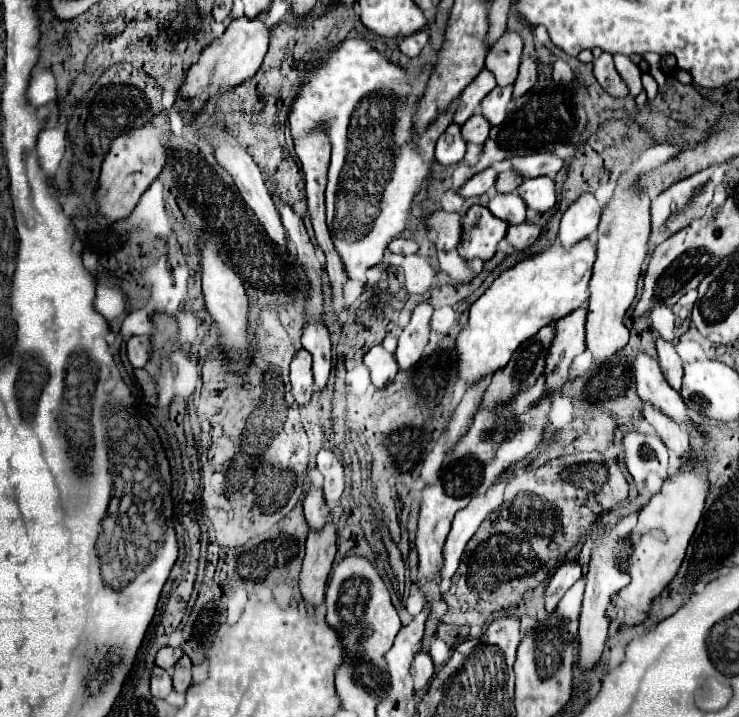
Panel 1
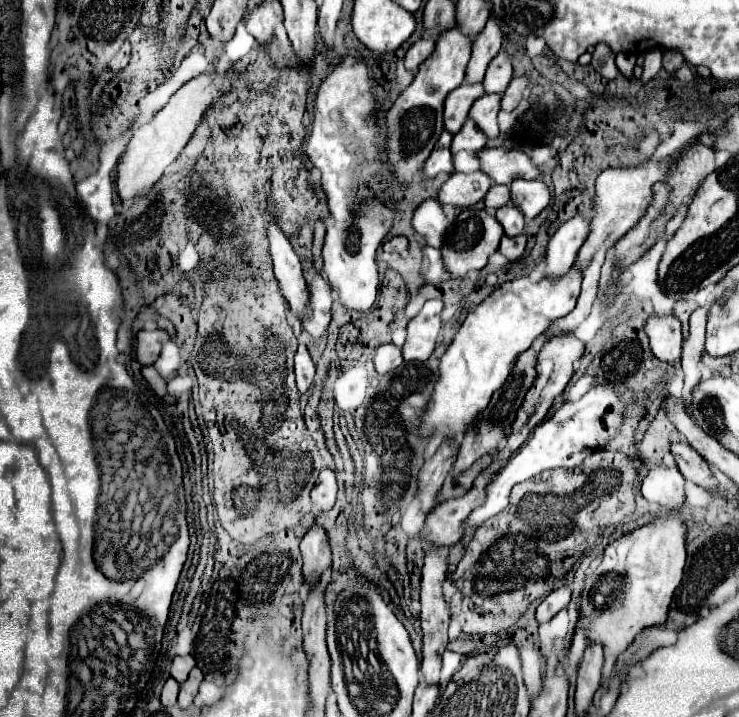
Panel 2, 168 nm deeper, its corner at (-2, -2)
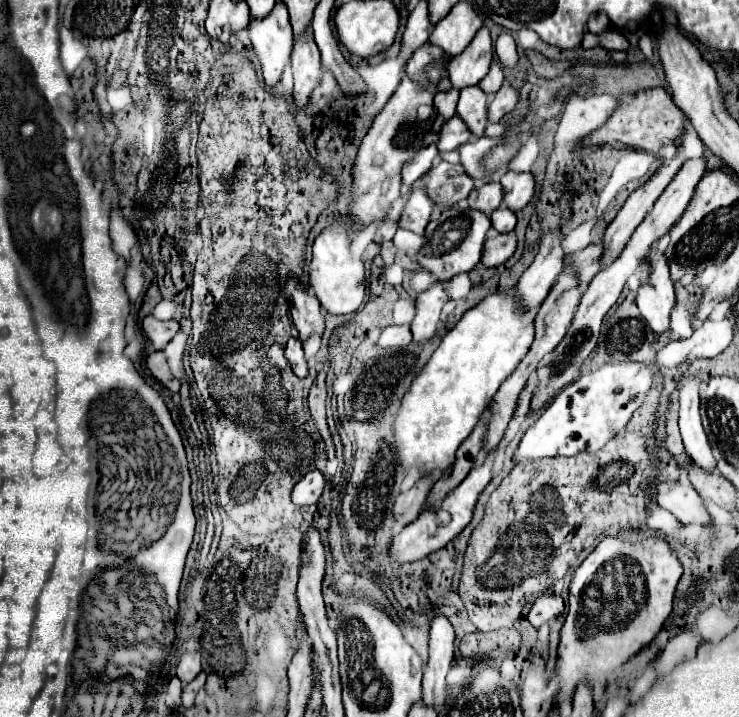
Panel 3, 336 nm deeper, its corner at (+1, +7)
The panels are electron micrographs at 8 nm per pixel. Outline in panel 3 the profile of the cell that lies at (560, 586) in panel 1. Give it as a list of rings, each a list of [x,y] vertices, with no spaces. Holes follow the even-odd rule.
[[[544,594],[540,596],[532,608],[530,608],[530,614],[528,614],[528,620],[532,626],[540,628],[542,624],[550,622],[552,618],[560,616],[564,610],[564,600],[562,596],[556,596],[556,594]]]

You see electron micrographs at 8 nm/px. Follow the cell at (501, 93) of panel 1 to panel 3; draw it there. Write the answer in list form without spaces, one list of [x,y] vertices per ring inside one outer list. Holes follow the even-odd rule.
[[[468,86],[460,90],[458,100],[458,116],[466,122],[474,136],[484,136],[484,128],[488,124],[488,96],[480,86]]]

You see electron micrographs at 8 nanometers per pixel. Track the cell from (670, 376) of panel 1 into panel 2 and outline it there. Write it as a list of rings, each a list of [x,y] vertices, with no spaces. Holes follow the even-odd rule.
[[[653,315],[645,323],[645,333],[649,337],[653,355],[661,361],[679,367],[681,343],[683,343],[679,319],[673,315],[663,315],[663,317]]]

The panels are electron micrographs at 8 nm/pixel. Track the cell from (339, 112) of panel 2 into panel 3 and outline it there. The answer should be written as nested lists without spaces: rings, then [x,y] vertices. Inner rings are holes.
[[[342,216],[324,228],[312,246],[314,256],[310,262],[310,286],[314,286],[320,304],[330,314],[352,314],[366,298],[366,270],[364,262],[360,258],[354,258],[350,252],[350,232],[352,220],[348,216]]]

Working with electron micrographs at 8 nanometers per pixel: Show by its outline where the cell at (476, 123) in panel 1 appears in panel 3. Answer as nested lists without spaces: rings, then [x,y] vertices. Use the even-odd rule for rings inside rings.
[[[460,116],[450,118],[442,130],[440,130],[440,142],[438,142],[438,150],[456,150],[460,148],[464,142],[472,140],[472,132],[468,132],[468,126],[460,120]]]

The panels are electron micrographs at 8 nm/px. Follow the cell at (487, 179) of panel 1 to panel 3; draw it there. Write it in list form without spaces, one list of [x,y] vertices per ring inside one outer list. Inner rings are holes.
[[[438,162],[428,172],[428,186],[426,192],[436,204],[452,206],[460,200],[464,200],[474,190],[474,180],[466,176],[464,168],[452,166],[448,162]]]

